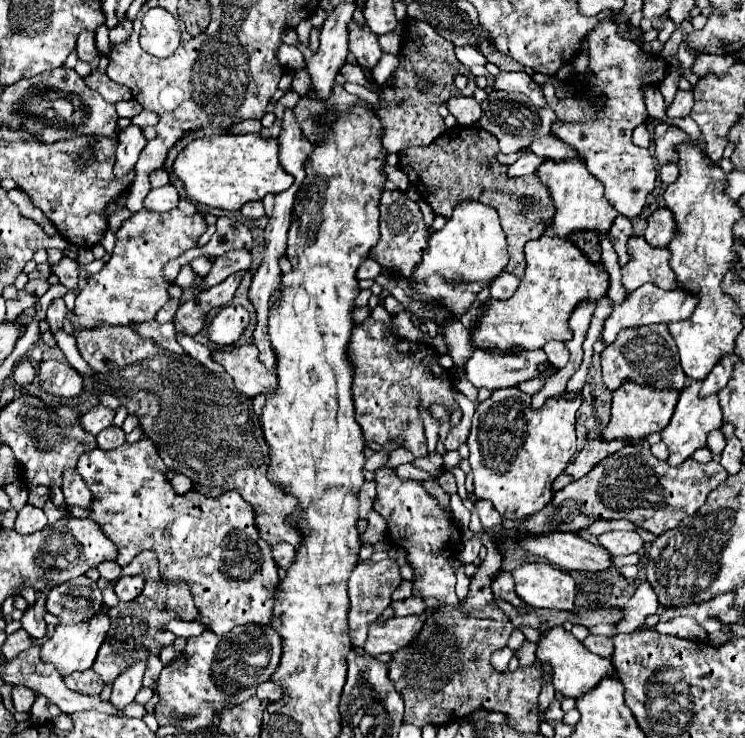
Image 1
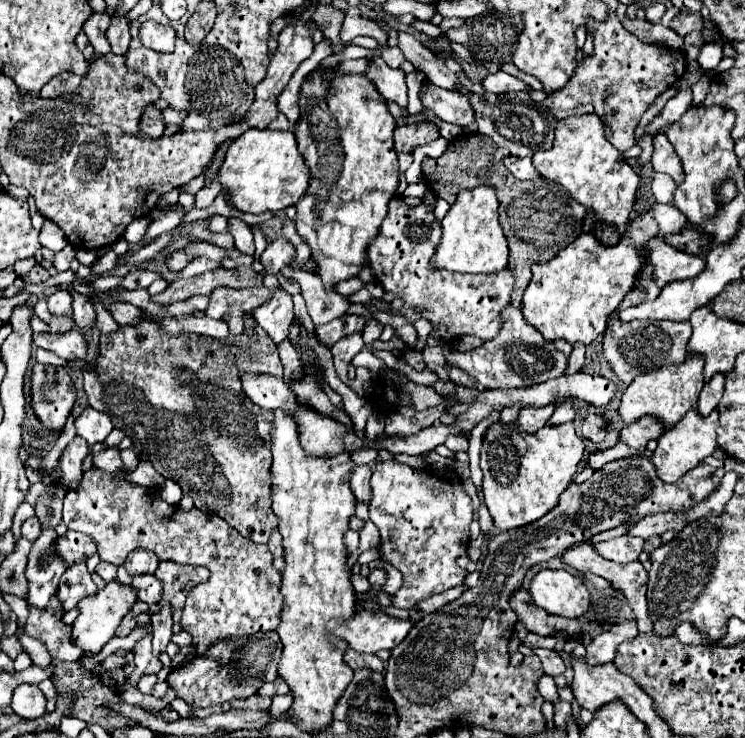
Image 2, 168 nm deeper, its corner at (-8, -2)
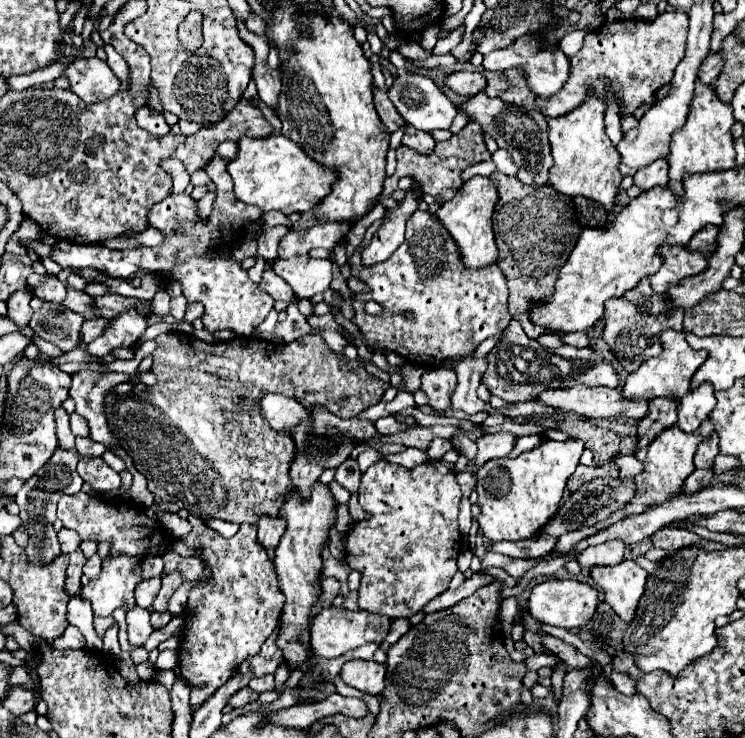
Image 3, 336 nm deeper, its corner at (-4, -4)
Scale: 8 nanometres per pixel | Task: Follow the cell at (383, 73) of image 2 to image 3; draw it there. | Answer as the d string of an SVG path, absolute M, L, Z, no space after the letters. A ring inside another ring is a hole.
M375 88L375 108L377 108L377 114L381 116L381 122L385 124L385 128L387 128L389 134L393 134L399 128L405 128L407 126L405 120L401 120L397 116L397 110L393 108L391 100L387 98L387 92L381 92L379 88Z

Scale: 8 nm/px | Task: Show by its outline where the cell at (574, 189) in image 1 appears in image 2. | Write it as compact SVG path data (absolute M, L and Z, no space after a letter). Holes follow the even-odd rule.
M585 114L559 120L555 126L553 146L549 150L535 152L533 166L543 178L561 184L571 198L575 198L587 210L593 210L597 220L603 220L597 222L593 214L587 214L585 218L585 230L591 232L603 246L615 246L621 240L621 232L617 228L625 228L631 218L639 178L629 164L621 162L617 148L607 142L601 118L595 114ZM605 222L611 226L605 226Z

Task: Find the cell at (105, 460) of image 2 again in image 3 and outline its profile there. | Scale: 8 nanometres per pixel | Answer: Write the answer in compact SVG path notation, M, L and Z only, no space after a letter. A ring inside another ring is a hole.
M81 458L77 464L77 474L87 482L93 490L111 492L121 486L121 478L115 470L111 470L103 458Z

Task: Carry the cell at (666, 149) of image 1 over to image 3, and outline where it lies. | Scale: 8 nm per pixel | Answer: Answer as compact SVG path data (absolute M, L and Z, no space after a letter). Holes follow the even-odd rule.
M657 158L653 164L645 166L643 170L637 170L633 176L633 184L639 186L641 190L651 190L655 186L667 186L669 176L667 176L667 160Z

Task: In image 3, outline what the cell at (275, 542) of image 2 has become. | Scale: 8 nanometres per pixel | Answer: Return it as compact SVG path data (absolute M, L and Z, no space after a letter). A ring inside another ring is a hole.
M265 514L265 516L259 518L257 526L259 526L259 540L261 540L261 544L265 548L271 548L271 546L279 544L279 540L281 540L281 536L285 532L287 522L281 516L267 516Z

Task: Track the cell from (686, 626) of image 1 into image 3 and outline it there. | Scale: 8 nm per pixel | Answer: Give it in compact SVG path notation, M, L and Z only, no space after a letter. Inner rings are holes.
M623 560L617 566L591 568L589 574L603 590L605 602L615 610L615 614L621 620L631 622L637 602L645 592L649 574L635 560Z

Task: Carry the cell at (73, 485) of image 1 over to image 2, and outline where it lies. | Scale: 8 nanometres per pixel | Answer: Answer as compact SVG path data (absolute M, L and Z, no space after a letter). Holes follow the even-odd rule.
M75 436L75 440L71 444L67 444L67 448L63 450L61 478L69 490L75 490L81 484L81 478L83 478L81 464L83 464L83 458L87 456L87 452L89 452L89 444L79 436Z

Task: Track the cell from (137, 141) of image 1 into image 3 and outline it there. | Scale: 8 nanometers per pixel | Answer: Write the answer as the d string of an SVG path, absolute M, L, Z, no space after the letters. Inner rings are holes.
M143 106L143 108L137 108L135 112L135 120L141 128L145 128L147 132L151 132L153 136L161 136L161 134L169 134L169 124L165 122L165 118L157 112L153 112L151 108Z

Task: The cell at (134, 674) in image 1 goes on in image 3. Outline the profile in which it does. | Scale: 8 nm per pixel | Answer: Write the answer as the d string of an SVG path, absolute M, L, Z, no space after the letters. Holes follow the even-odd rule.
M139 606L127 610L127 634L129 642L139 648L145 644L149 634L153 632L151 622L149 622L149 610L141 610Z

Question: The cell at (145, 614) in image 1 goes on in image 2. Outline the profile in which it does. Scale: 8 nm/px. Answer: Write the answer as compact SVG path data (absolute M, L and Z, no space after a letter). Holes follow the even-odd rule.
M161 562L155 570L155 576L163 582L163 600L167 600L173 610L181 610L185 604L185 592L189 592L196 584L205 582L209 578L209 570L203 566L181 566L175 562Z

